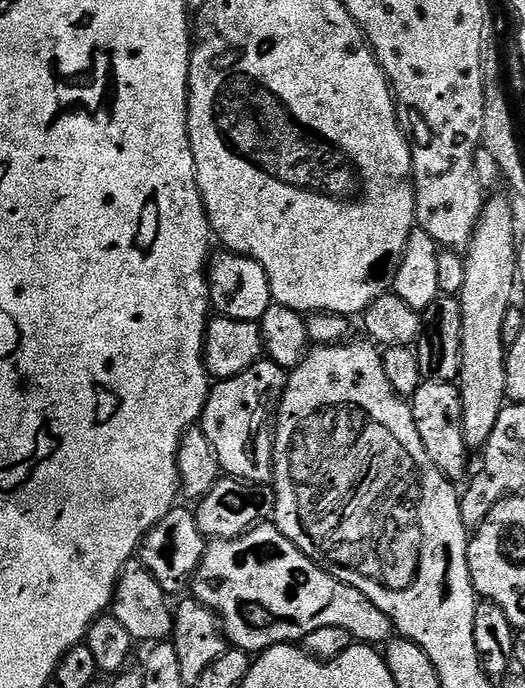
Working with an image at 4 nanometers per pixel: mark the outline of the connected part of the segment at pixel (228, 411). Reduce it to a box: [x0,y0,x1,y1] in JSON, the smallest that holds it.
[198,358,288,486]

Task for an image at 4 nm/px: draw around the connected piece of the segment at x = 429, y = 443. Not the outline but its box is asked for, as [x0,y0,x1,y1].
[410,379,470,482]

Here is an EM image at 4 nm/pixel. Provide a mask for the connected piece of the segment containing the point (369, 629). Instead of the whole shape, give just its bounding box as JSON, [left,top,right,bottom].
[191,522,394,654]

